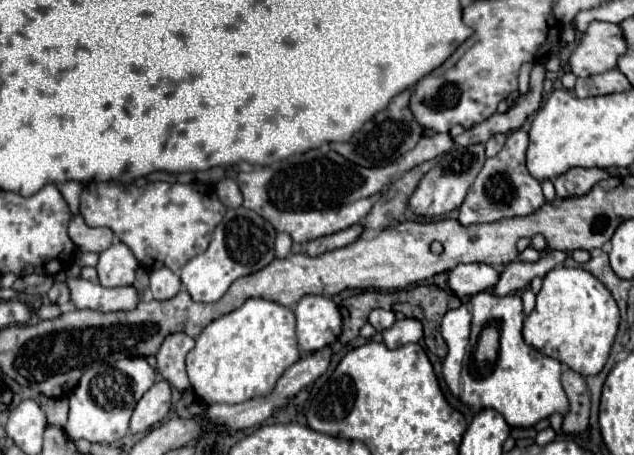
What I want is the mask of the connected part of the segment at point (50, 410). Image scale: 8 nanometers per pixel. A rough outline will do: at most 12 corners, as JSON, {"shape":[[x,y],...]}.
{"shape":[[51,399],[45,407],[49,425],[63,427],[67,399]]}

